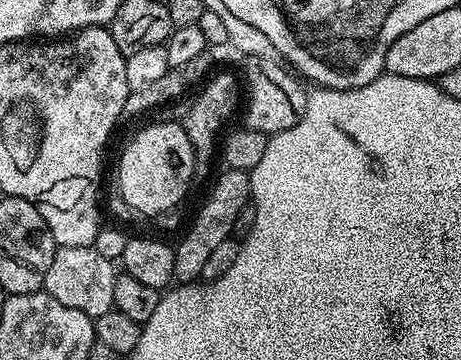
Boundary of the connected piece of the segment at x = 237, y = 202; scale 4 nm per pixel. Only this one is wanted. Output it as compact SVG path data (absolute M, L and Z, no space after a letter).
M224 168L219 178L214 178L215 186L207 193L203 206L195 213L187 234L175 245L175 281L179 283L195 283L202 278L205 262L209 254L219 244L225 243L231 237L233 223L240 213L241 207L251 200L251 174L241 169Z

